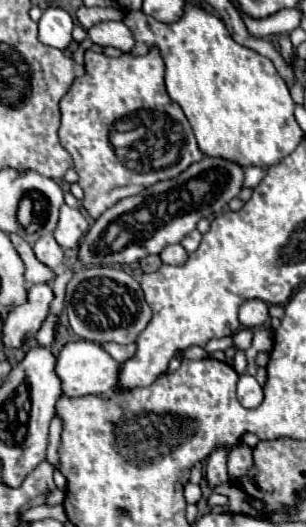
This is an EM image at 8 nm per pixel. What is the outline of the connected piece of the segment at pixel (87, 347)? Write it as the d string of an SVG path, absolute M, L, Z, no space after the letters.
M73 341L67 343L55 365L55 373L61 379L61 395L63 397L85 397L85 395L109 395L117 385L119 363L109 357L99 343L93 341Z

